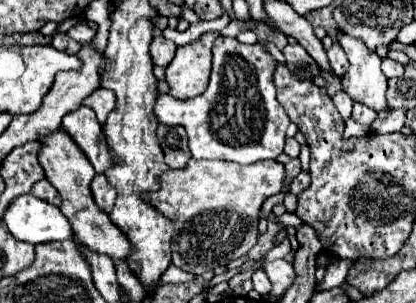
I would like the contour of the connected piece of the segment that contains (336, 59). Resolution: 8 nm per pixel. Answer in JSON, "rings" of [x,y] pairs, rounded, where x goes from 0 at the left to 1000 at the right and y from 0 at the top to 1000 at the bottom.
{"rings":[[[803,139],[803,145],[784,165],[784,178],[788,178],[788,198],[793,198],[793,211],[798,211],[803,244],[827,251],[827,244],[832,244],[832,231],[837,231],[837,191],[832,191],[832,178],[827,178],[822,152],[817,152],[813,139]]]}

